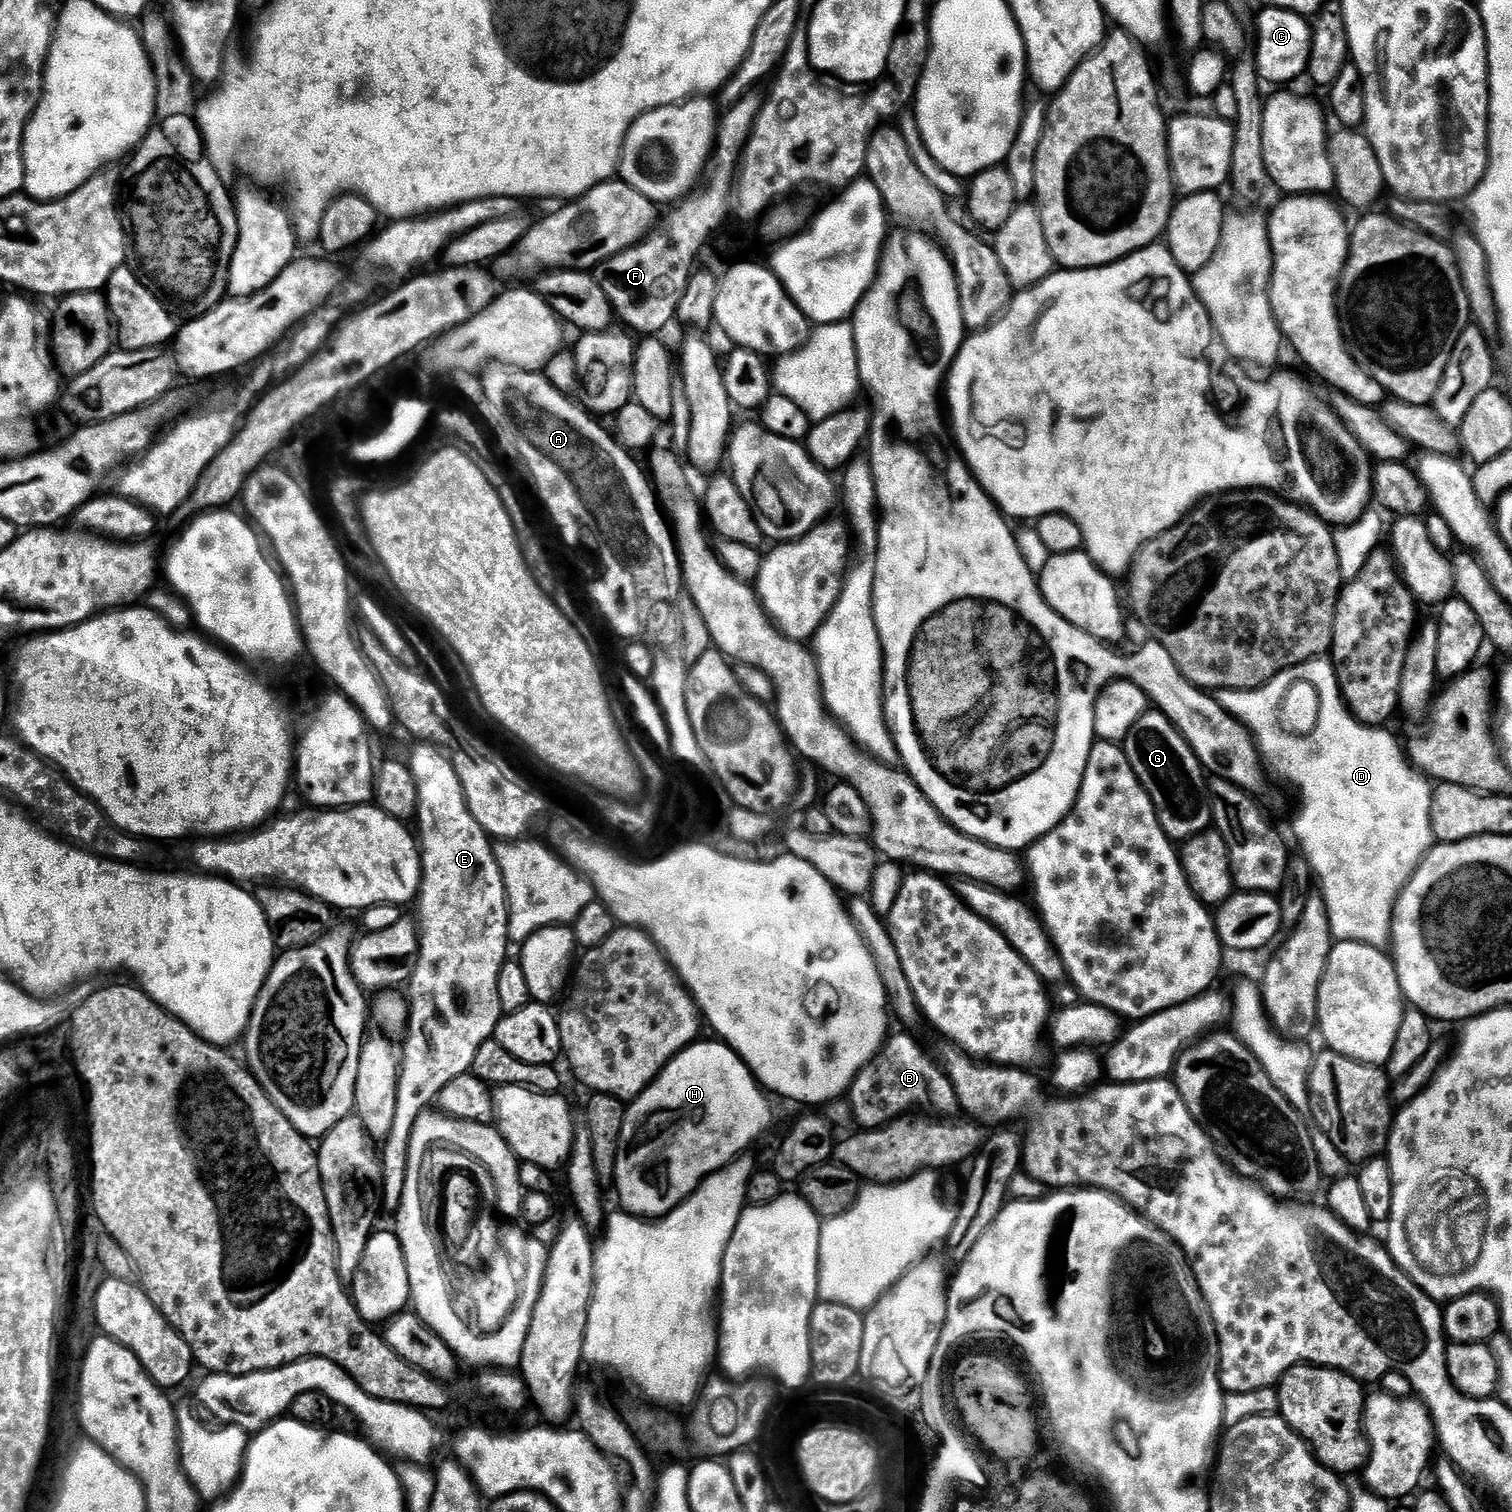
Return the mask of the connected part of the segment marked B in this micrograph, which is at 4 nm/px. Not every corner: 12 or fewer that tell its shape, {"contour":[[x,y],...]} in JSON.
{"contour":[[889,1035],[846,1100],[861,1129],[915,1104],[957,1111],[950,1078],[912,1036]]}

